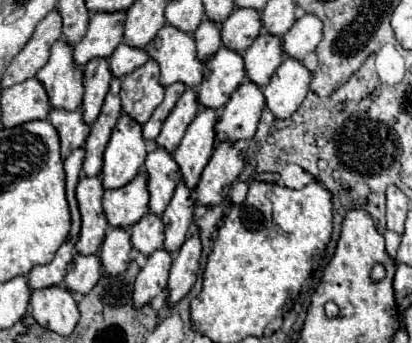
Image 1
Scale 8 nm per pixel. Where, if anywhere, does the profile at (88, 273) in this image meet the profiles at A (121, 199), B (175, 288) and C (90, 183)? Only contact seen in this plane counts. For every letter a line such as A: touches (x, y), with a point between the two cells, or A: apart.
A: apart
B: apart
C: touches (86, 254)

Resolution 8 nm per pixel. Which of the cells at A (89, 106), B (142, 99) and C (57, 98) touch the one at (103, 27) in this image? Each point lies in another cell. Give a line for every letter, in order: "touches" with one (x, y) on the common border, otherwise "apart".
A: touches (94, 57)
B: apart
C: touches (74, 59)

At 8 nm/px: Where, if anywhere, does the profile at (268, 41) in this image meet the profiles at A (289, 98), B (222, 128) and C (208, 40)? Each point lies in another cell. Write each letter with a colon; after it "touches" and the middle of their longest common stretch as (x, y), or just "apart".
A: touches (273, 72)
B: touches (254, 83)
C: apart

